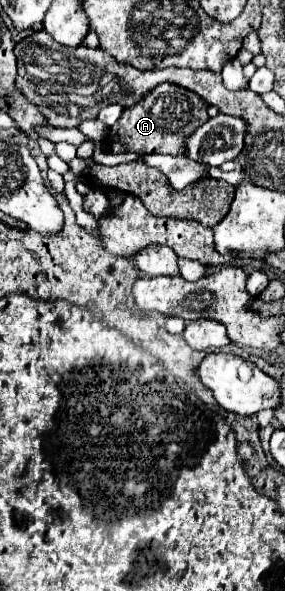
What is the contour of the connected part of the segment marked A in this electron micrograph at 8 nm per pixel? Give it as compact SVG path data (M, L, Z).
M159 84L153 88L143 100L135 106L125 108L119 122L109 128L105 140L101 142L113 154L121 152L141 152L141 154L171 154L171 156L185 156L183 142L187 142L187 134L193 134L203 122L207 122L207 102L199 98L191 90L183 90L175 84Z

